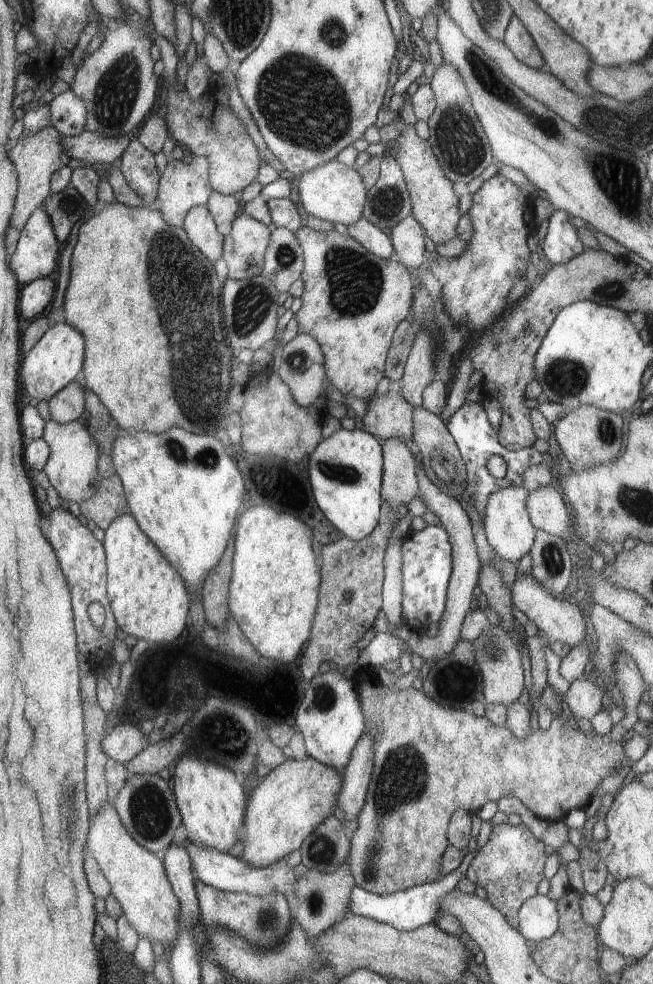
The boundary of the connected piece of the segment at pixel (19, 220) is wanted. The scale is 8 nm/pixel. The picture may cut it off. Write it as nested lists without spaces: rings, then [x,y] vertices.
[[[51,124],[40,128],[37,132],[21,135],[17,142],[13,142],[13,148],[8,153],[8,157],[13,158],[16,171],[18,172],[18,194],[15,200],[15,220],[11,220],[11,226],[17,230],[21,230],[31,213],[49,196],[50,178],[53,172],[58,168],[65,166],[71,159],[63,150],[60,143],[60,133],[58,133]]]

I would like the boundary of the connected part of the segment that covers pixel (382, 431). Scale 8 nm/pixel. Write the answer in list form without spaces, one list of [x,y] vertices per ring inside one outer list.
[[[387,391],[377,397],[373,394],[368,402],[361,418],[363,431],[377,438],[412,440],[412,406],[402,396]]]

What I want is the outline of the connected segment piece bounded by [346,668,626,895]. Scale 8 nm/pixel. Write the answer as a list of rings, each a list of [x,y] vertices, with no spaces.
[[[373,668],[365,670],[359,669],[359,672],[354,678],[358,701],[360,702],[364,716],[364,731],[374,732],[374,751],[372,771],[366,790],[366,797],[363,806],[355,817],[357,819],[357,828],[349,834],[350,849],[348,850],[348,857],[346,858],[348,869],[354,880],[354,885],[369,893],[386,895],[387,893],[404,891],[415,885],[422,885],[423,883],[439,880],[442,877],[440,876],[440,858],[444,848],[447,848],[447,845],[449,845],[446,837],[448,822],[450,816],[457,809],[469,811],[479,809],[488,800],[496,802],[503,796],[515,796],[515,798],[521,801],[521,804],[523,804],[525,808],[528,808],[539,819],[547,823],[552,823],[561,820],[567,812],[574,808],[585,808],[593,789],[596,788],[603,778],[612,772],[618,760],[626,758],[623,752],[624,748],[622,747],[623,742],[614,744],[609,741],[608,735],[601,736],[595,734],[595,736],[586,736],[574,726],[573,723],[567,724],[561,717],[555,717],[545,730],[538,729],[536,732],[527,734],[525,739],[519,740],[507,727],[495,726],[495,724],[489,722],[484,716],[476,717],[468,710],[450,709],[434,703],[433,700],[427,698],[427,695],[421,688],[415,688],[412,685],[400,692],[392,688],[390,689],[379,681],[375,673],[375,669]]]

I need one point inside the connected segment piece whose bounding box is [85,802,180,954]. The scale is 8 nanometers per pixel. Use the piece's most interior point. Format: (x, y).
(136, 877)

